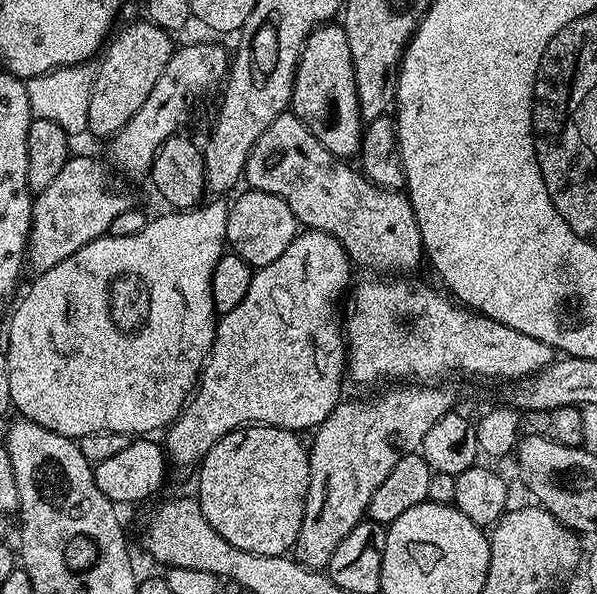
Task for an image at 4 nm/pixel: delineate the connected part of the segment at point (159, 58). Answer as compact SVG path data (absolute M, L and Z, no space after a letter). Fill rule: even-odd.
M136 20L122 28L124 30L119 35L116 33L106 43L98 59L100 62L89 96L87 134L90 137L110 140L117 132L121 132L121 128L125 128L125 124L129 124L129 120L133 120L141 104L149 100L153 84L157 84L161 72L165 72L165 64L169 64L173 53L172 35L149 20Z

